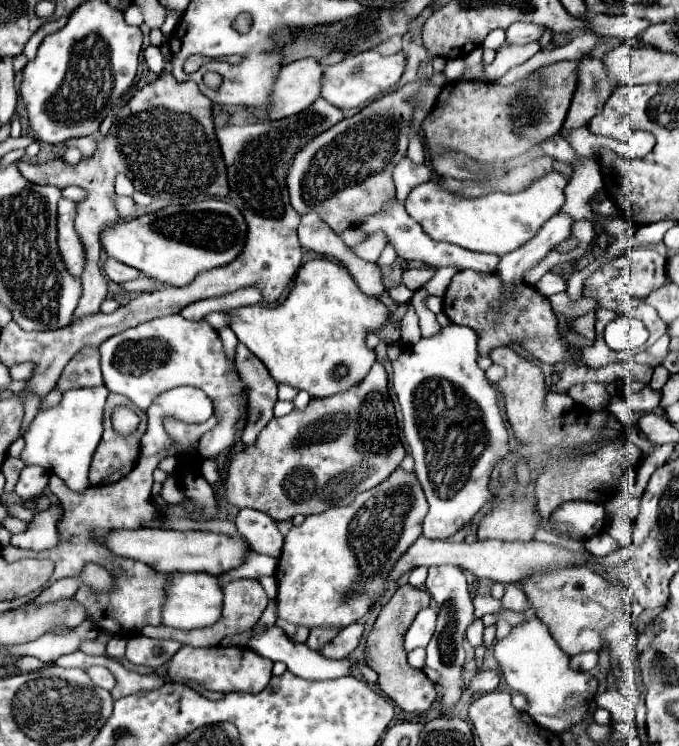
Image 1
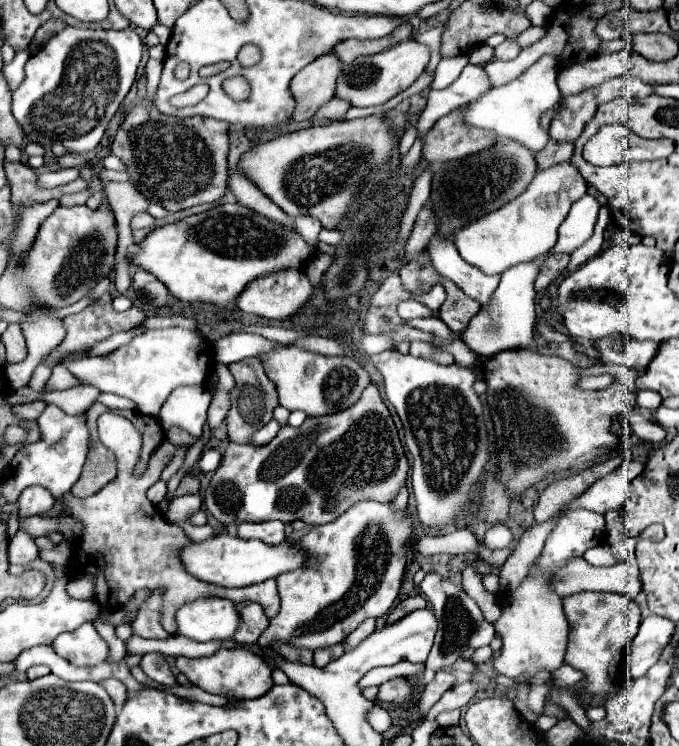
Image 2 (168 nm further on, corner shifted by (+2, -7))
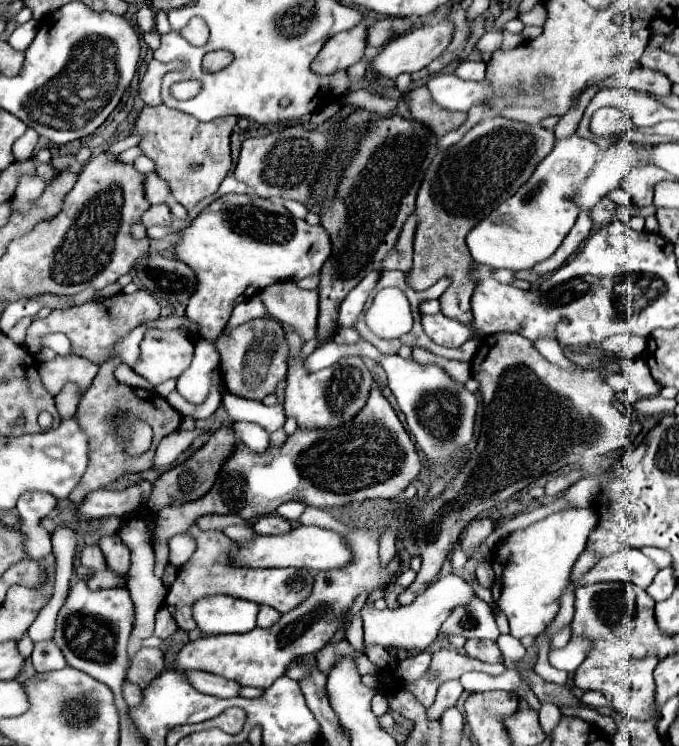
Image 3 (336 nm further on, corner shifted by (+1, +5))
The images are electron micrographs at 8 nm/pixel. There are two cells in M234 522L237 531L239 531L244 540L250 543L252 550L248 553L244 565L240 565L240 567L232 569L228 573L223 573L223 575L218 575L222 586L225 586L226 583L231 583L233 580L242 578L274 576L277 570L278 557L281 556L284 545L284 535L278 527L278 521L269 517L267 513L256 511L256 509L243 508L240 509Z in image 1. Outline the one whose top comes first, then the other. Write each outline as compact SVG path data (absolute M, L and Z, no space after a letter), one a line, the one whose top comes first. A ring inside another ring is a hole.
M243 508L234 522L237 531L250 543L253 551L275 558L281 556L284 535L278 527L278 521L267 513Z
M251 550L248 553L244 565L240 565L237 569L232 569L228 573L218 575L220 583L225 586L233 580L242 578L257 578L261 576L274 576L276 574L278 558L270 557L256 551Z

